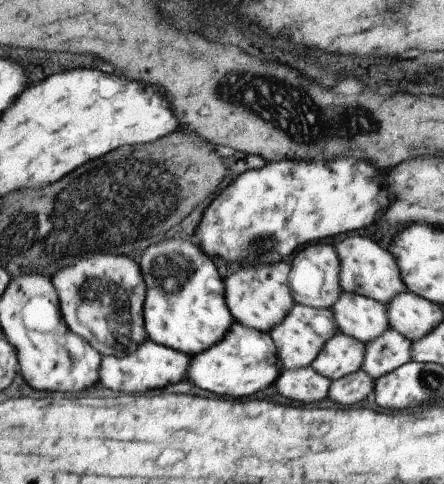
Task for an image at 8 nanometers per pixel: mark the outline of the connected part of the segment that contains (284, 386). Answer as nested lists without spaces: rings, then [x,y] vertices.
[[[310,366],[284,370],[275,384],[282,396],[304,404],[314,404],[328,396],[331,380],[318,374]]]

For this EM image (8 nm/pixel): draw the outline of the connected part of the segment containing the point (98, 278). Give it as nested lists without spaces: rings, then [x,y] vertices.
[[[112,254],[92,256],[60,270],[51,281],[58,293],[63,321],[102,356],[128,356],[128,353],[133,353],[148,338],[143,317],[147,285],[144,284],[140,266],[132,258]]]

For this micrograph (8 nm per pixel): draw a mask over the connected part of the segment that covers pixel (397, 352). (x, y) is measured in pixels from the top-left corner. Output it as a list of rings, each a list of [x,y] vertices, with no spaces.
[[[390,328],[365,344],[362,369],[376,380],[412,361],[411,354],[411,340]]]

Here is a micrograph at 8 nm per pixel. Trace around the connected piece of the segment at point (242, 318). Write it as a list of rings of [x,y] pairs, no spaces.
[[[283,261],[270,266],[258,264],[254,267],[242,267],[241,264],[222,267],[226,304],[236,323],[260,332],[270,332],[296,304],[288,282],[291,266]]]

